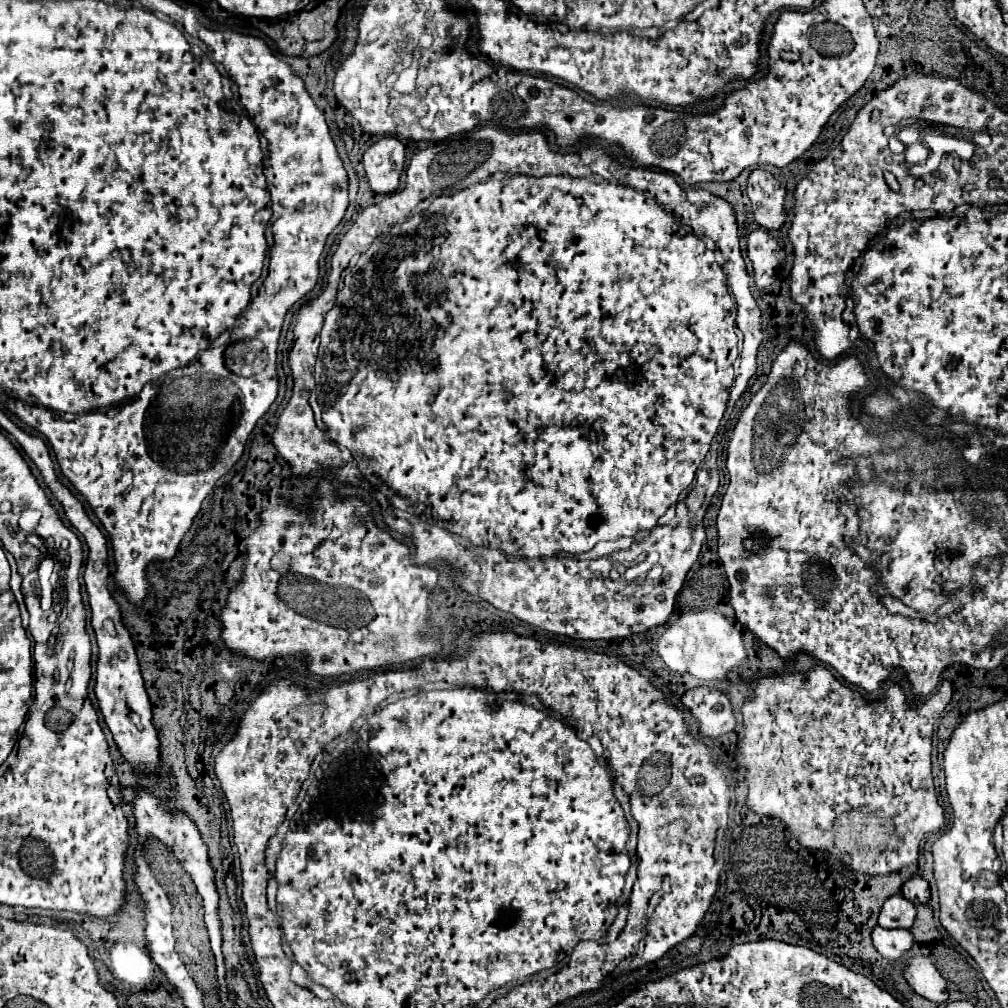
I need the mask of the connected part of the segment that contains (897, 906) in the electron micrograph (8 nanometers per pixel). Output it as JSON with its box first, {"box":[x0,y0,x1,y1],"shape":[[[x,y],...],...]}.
{"box":[878,896,916,928],"shape":[[[892,896],[884,902],[878,924],[882,928],[912,928],[916,920],[916,908],[912,902],[904,900],[904,896]]]}

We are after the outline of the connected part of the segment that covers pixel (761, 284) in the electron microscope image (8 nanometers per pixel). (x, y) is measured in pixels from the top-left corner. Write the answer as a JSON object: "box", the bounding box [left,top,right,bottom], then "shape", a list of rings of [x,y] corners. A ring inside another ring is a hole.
{"box":[748,228,784,288],"shape":[[[758,228],[748,236],[748,256],[754,266],[754,282],[758,288],[766,288],[774,282],[776,270],[784,260],[784,250],[764,230]]]}

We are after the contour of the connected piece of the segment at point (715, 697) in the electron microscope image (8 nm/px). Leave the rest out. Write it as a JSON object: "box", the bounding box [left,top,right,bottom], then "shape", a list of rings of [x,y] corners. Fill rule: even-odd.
{"box":[682,688,734,738],"shape":[[[708,688],[686,690],[682,704],[692,712],[700,724],[700,734],[708,738],[722,736],[734,730],[734,712],[726,694]]]}

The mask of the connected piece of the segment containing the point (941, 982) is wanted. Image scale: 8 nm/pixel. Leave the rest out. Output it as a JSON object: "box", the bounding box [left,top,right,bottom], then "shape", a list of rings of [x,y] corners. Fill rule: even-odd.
{"box":[904,958,948,1004],"shape":[[[910,958],[904,970],[904,978],[912,986],[916,994],[922,998],[944,1004],[948,1002],[948,990],[946,990],[946,980],[940,976],[936,966],[928,958]]]}

